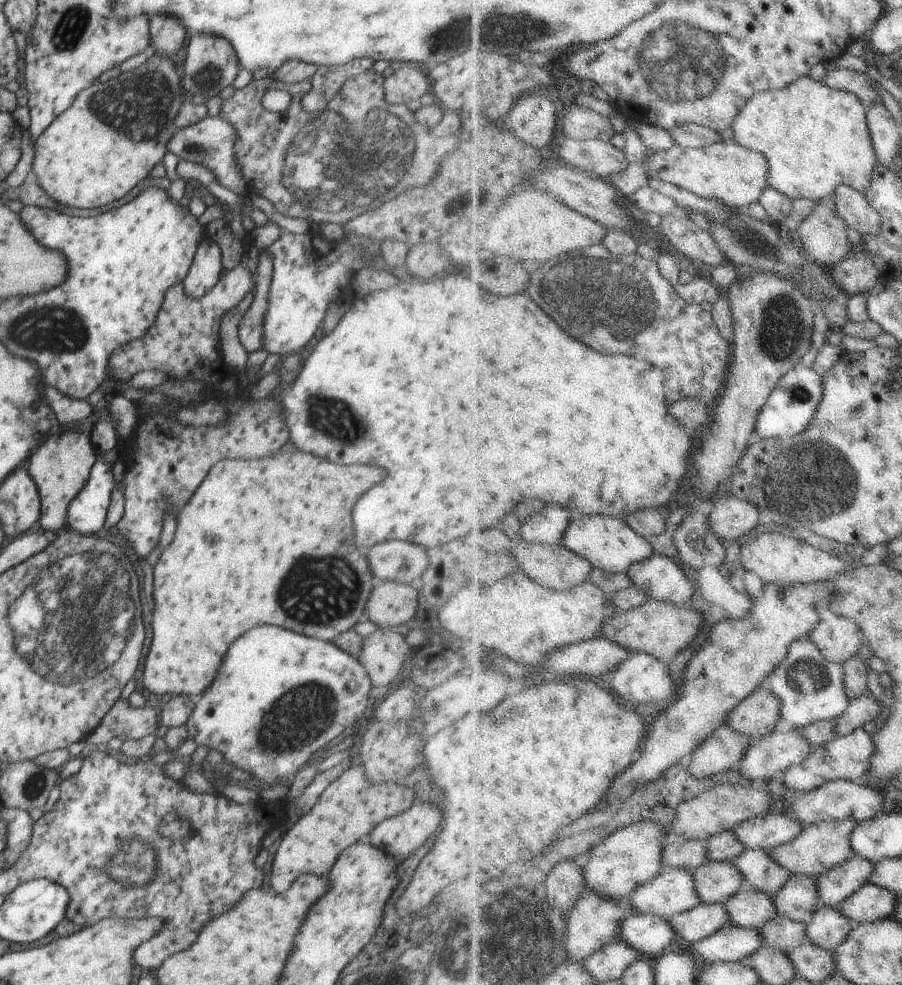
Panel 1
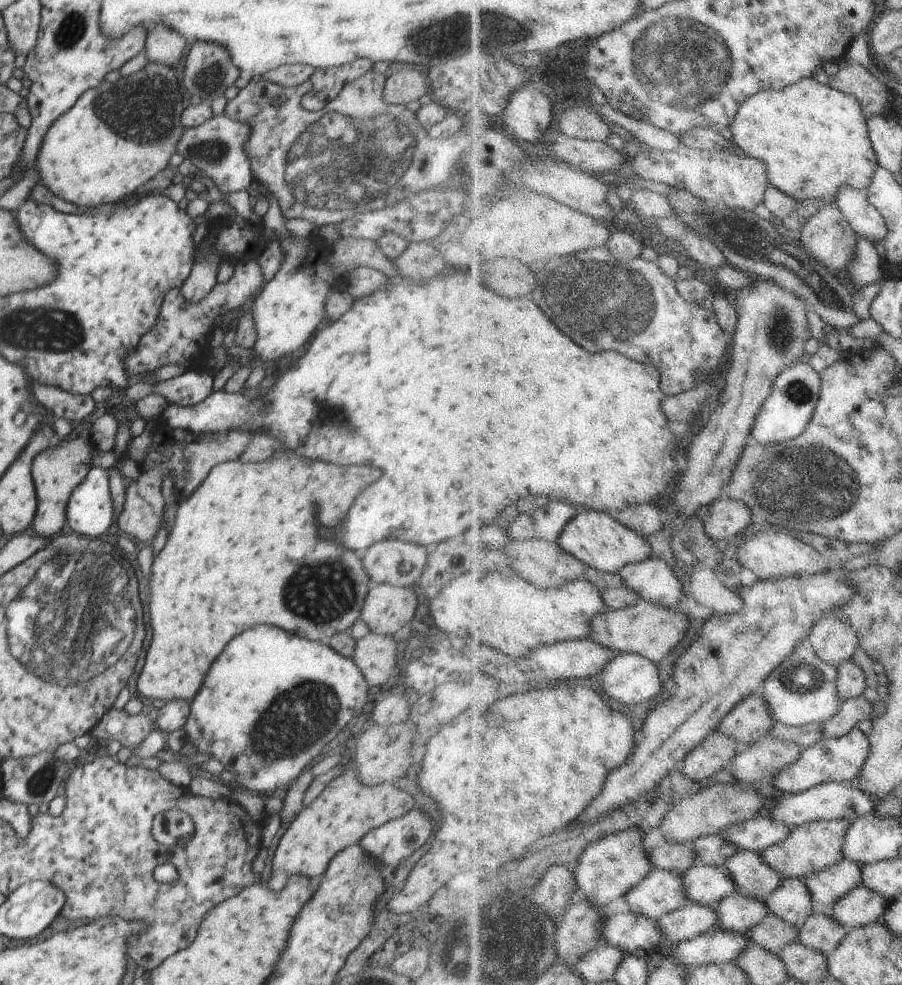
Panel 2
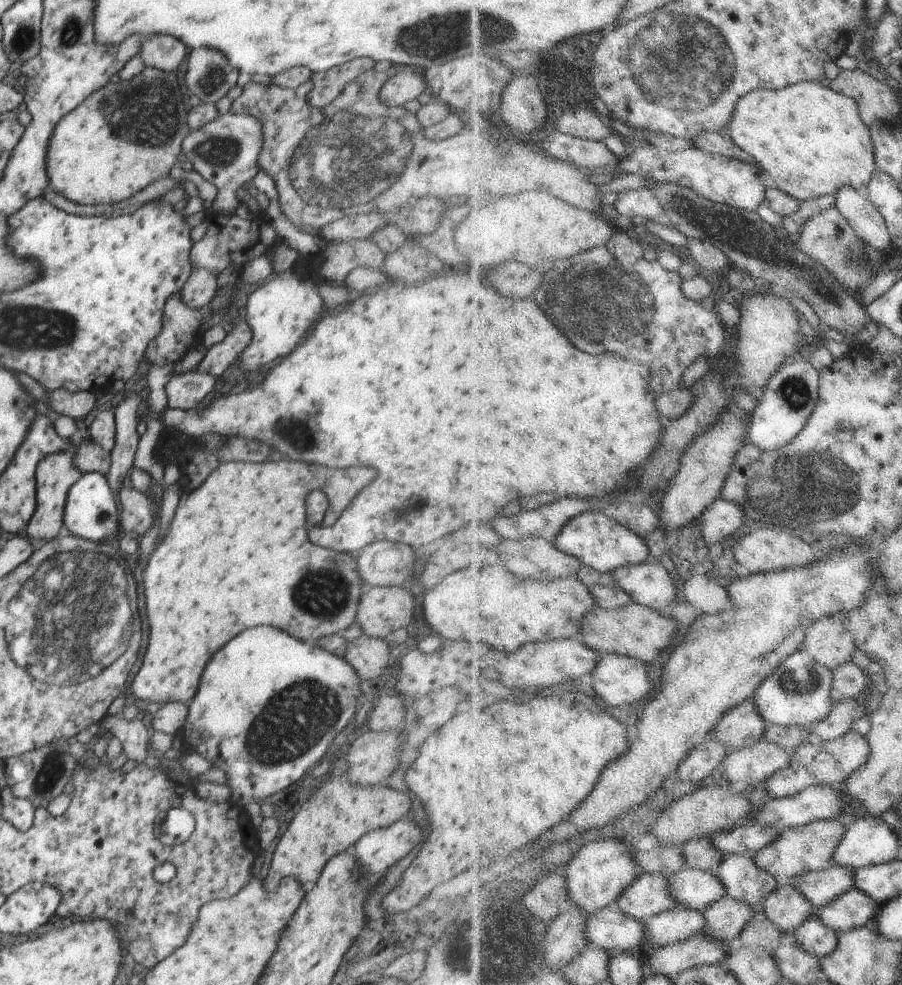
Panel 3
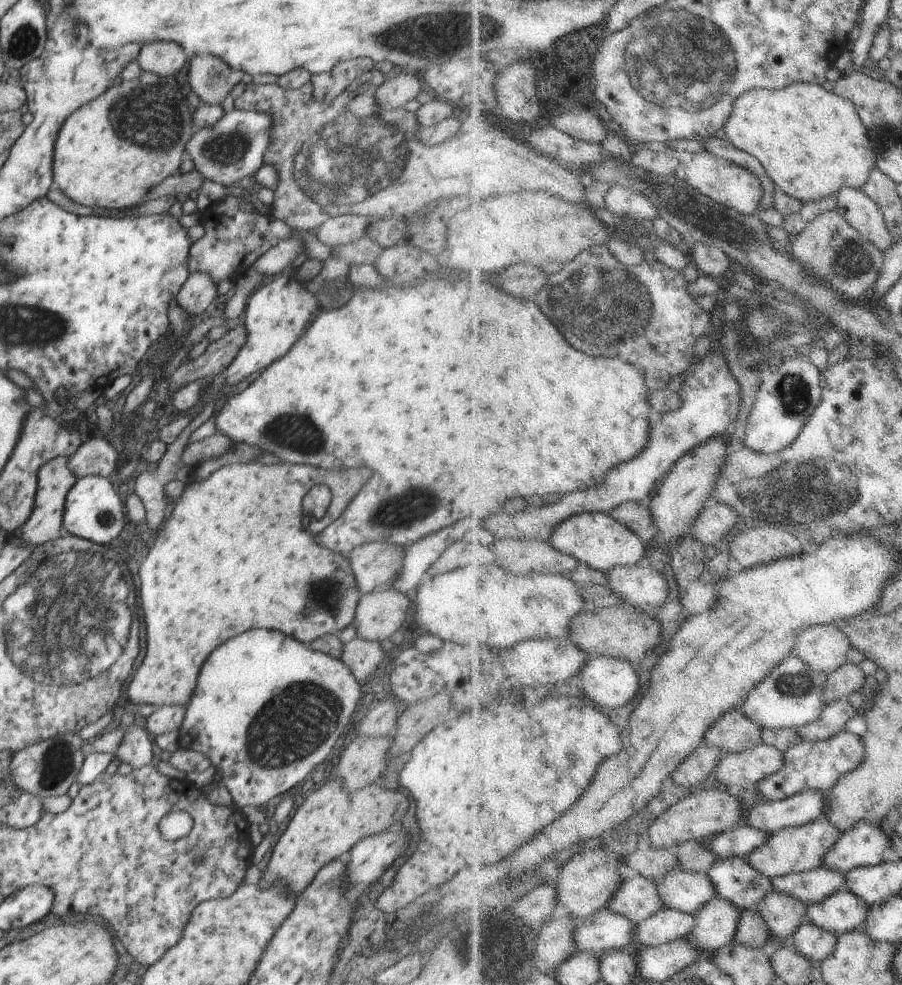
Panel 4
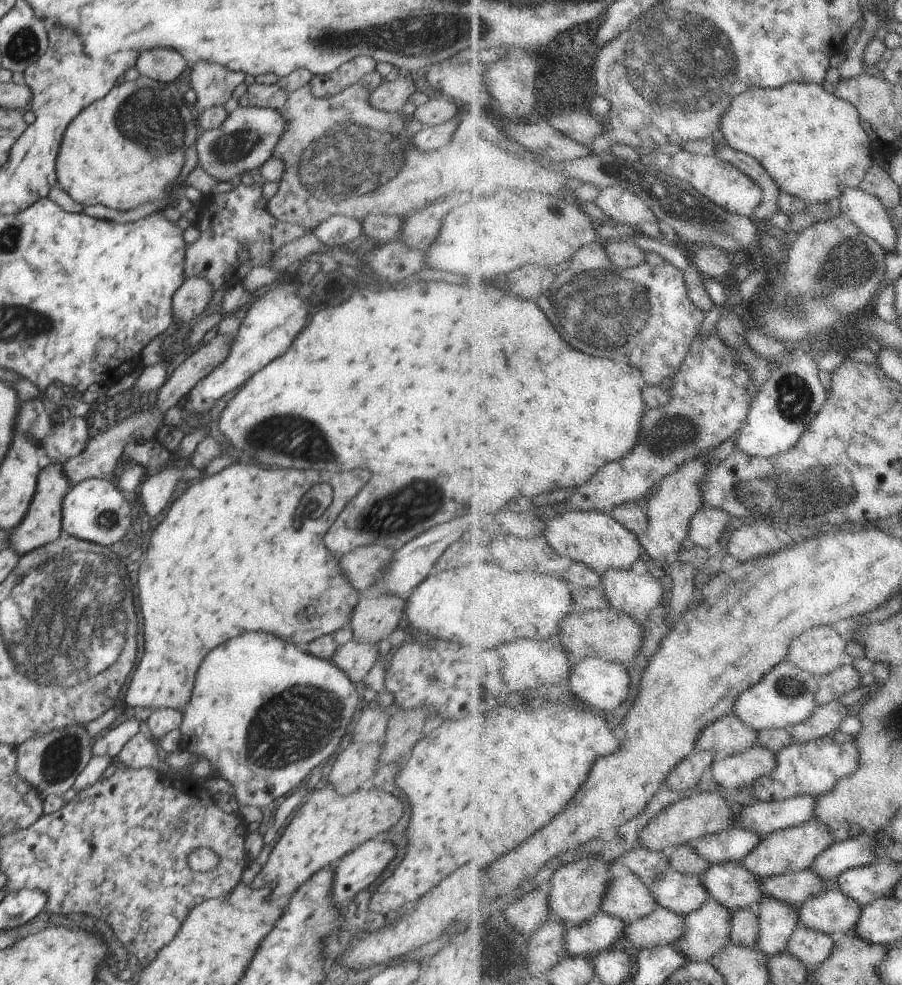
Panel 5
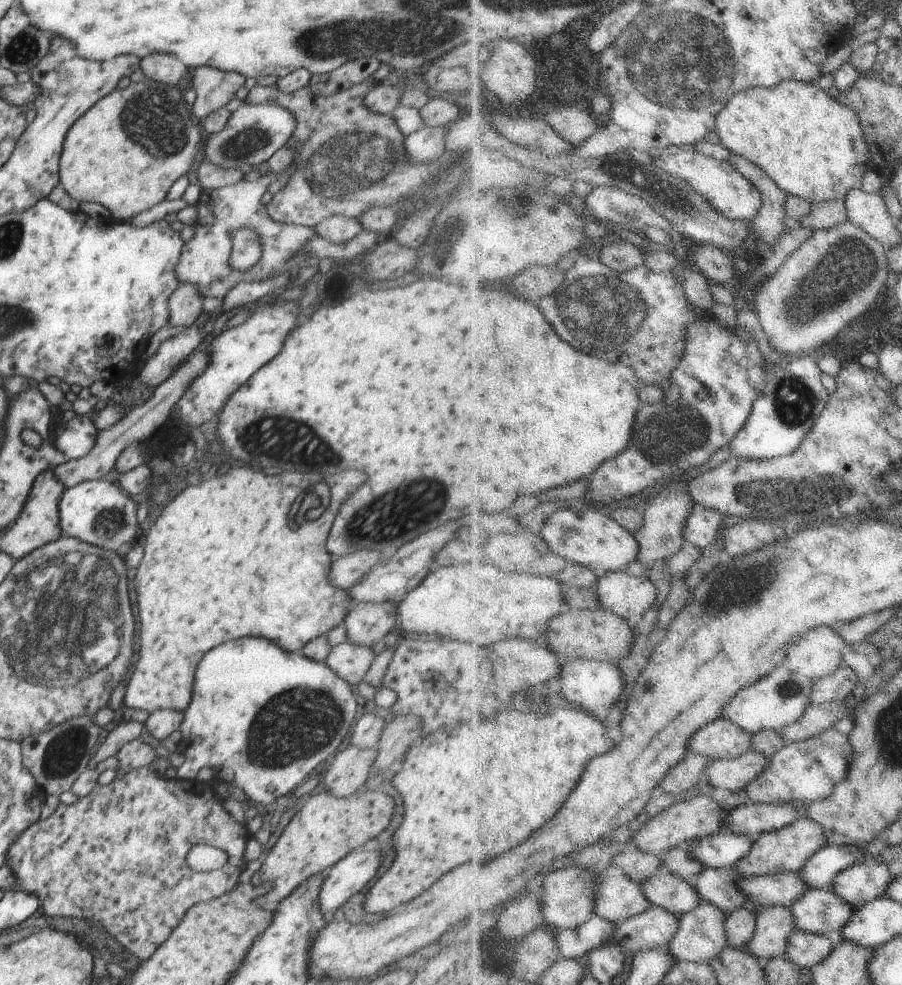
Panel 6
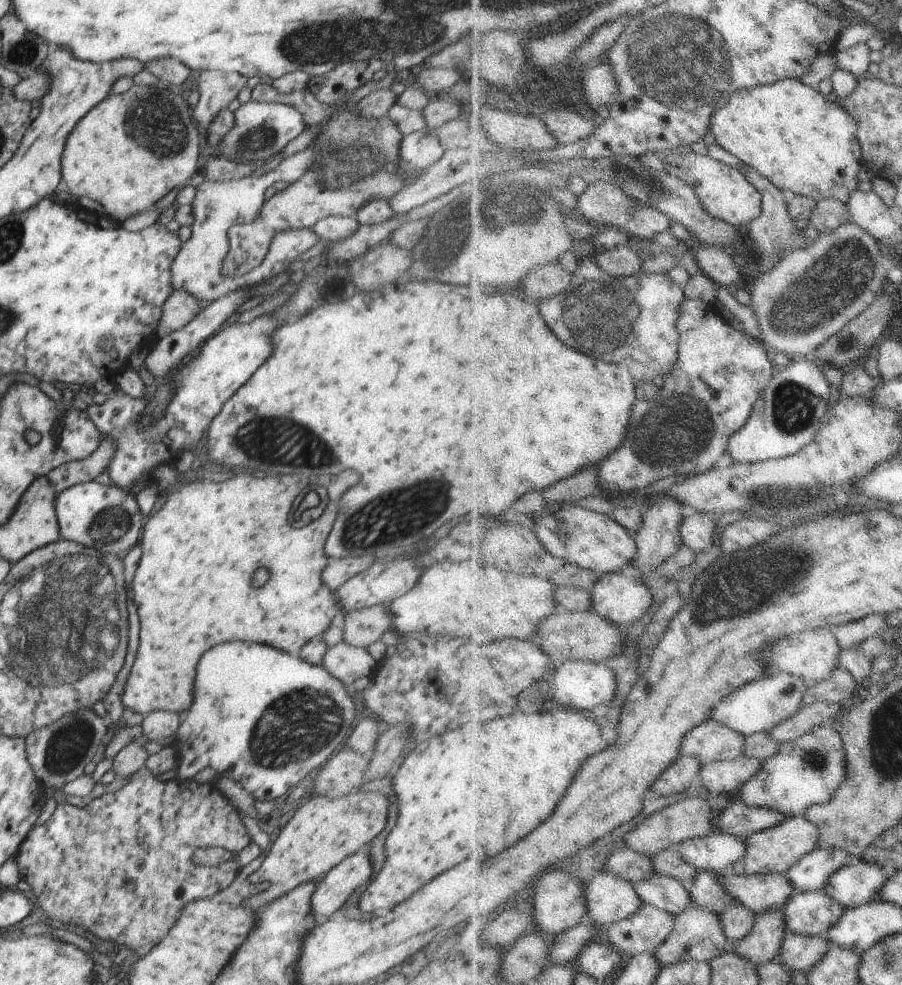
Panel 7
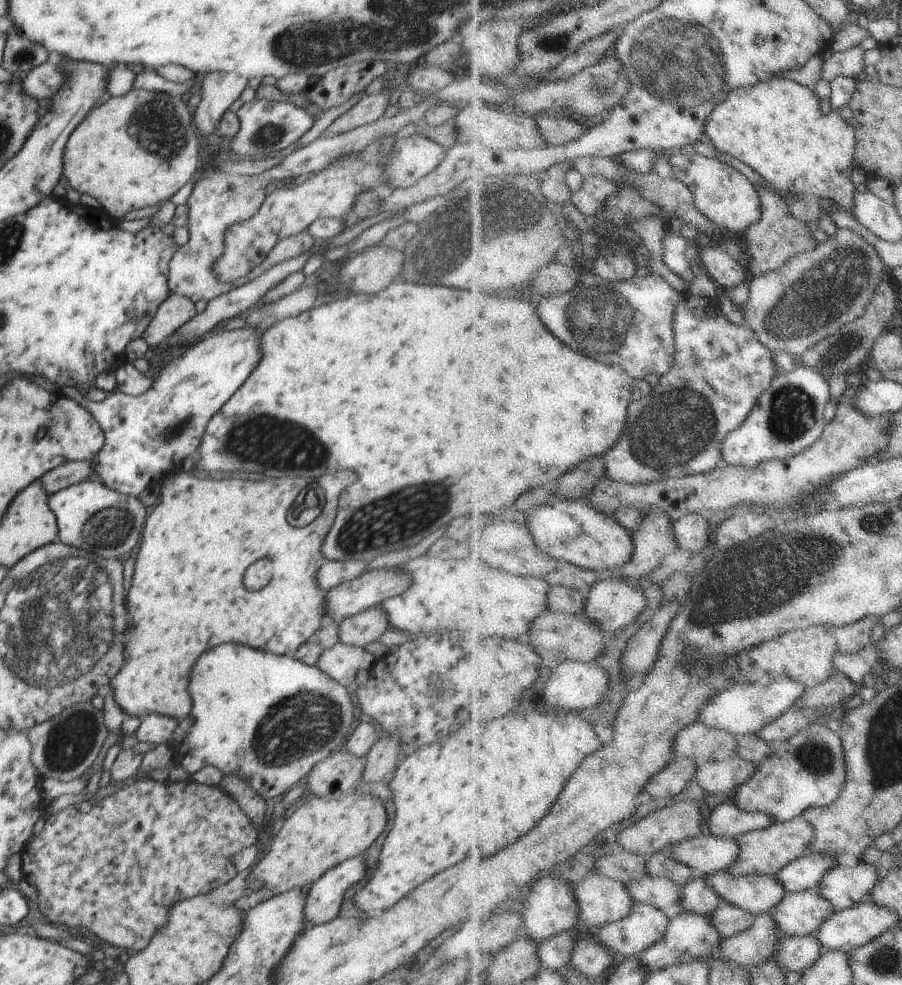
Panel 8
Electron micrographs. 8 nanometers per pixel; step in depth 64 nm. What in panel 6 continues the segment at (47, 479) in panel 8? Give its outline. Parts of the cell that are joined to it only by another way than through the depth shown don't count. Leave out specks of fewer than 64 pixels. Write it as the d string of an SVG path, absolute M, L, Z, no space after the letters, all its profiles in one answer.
M206 341L196 352L192 353L186 361L181 363L172 374L160 386L156 386L154 394L148 401L140 402L137 407L133 407L127 414L116 422L114 426L99 431L96 436L96 442L92 450L86 453L82 458L72 459L62 463L54 469L54 476L58 476L58 482L62 482L64 489L72 488L81 482L100 480L106 476L112 468L120 454L132 446L132 444L150 442L151 437L168 422L172 408L176 406L182 398L182 394L190 388L190 384L208 368L208 350L210 342Z

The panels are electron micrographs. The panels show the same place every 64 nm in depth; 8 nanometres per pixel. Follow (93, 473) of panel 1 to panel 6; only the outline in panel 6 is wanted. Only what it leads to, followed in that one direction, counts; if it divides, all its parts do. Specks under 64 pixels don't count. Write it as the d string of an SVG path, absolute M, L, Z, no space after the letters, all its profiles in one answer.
M101 479L81 482L62 493L58 505L61 532L89 546L116 552L141 534L136 518L137 506L138 502L116 484Z

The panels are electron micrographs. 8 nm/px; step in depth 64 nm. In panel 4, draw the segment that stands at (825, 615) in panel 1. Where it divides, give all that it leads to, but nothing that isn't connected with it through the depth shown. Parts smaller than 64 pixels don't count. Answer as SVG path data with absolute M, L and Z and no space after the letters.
M837 623L816 624L800 639L794 655L802 656L818 672L836 672L850 662L848 652L854 648L850 636Z

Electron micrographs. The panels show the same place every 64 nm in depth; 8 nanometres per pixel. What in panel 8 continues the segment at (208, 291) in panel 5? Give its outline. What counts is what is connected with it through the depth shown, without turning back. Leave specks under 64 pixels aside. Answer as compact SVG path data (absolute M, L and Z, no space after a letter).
M171 294L158 307L156 316L148 324L142 338L146 340L150 348L156 349L158 344L170 338L174 332L196 315L195 303L190 298L180 296L180 294Z

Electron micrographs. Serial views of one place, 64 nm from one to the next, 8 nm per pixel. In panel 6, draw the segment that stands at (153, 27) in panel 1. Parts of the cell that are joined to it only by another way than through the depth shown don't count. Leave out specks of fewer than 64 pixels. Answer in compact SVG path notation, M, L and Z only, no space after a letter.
M152 54L140 62L140 70L144 72L146 79L168 86L178 84L182 80L182 76L186 74L186 68L187 66L182 60L178 60L176 56L170 56L170 54Z

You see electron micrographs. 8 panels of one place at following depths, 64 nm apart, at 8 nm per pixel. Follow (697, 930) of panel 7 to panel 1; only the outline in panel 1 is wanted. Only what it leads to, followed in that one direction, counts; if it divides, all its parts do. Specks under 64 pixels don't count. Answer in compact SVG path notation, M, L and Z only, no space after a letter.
M754 888L742 890L726 906L732 914L733 923L738 927L762 928L779 915L776 900L768 892Z

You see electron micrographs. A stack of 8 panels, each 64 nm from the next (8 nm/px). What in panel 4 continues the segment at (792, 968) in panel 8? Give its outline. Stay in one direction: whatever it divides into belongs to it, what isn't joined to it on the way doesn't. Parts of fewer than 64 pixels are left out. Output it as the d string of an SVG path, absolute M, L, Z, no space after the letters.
M805 922L793 936L792 943L798 952L810 958L816 967L822 967L824 960L836 952L839 935L812 922Z

